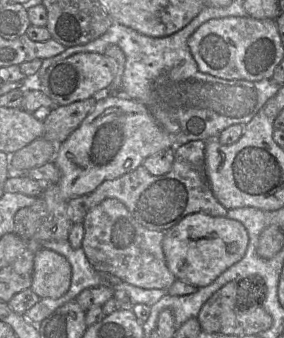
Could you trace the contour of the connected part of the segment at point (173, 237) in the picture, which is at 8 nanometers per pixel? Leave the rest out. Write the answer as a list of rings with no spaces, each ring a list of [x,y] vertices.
[[[194,214],[165,232],[162,247],[169,270],[176,279],[201,288],[211,284],[246,254],[249,236],[237,220]]]

